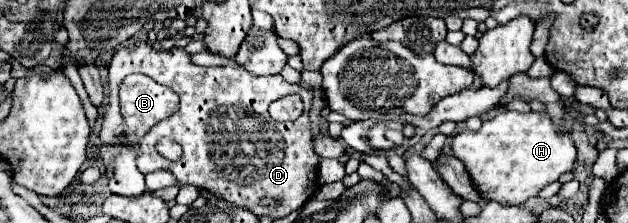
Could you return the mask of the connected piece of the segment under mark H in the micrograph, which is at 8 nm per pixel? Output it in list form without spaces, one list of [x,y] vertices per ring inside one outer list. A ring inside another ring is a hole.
[[[499,112],[495,118],[485,120],[479,132],[463,130],[451,138],[453,156],[465,162],[473,186],[481,190],[485,200],[495,200],[501,204],[521,206],[531,196],[559,180],[563,172],[573,170],[577,150],[571,140],[571,134],[557,134],[551,118],[543,112]]]

